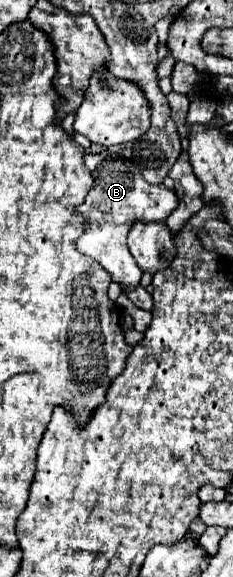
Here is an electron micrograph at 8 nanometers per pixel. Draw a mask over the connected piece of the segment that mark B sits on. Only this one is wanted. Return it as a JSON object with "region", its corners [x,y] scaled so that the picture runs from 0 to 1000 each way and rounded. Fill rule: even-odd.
{"region":[[[378,265],[361,282],[403,307],[403,324],[369,338],[369,348],[326,359],[326,369],[378,383],[361,407],[335,414],[335,435],[421,452],[472,473],[489,490],[575,501],[609,484],[609,466],[584,459],[541,425],[549,397],[584,383],[712,383],[712,376],[764,359],[764,338],[695,317],[627,317],[609,300],[558,279],[532,279],[506,269]]]}

